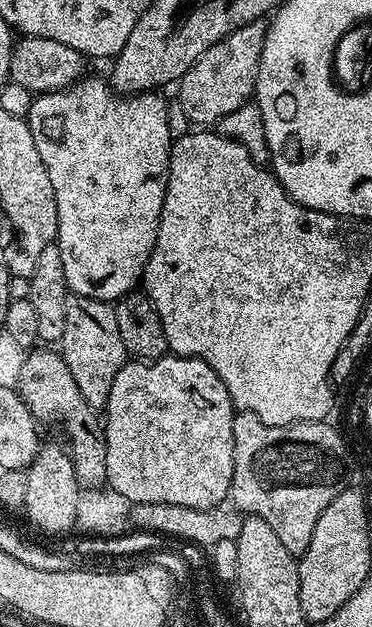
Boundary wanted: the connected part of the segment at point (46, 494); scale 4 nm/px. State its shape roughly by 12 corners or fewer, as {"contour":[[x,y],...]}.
{"contour":[[41,443],[22,505],[44,532],[68,534],[82,493],[65,445]]}

